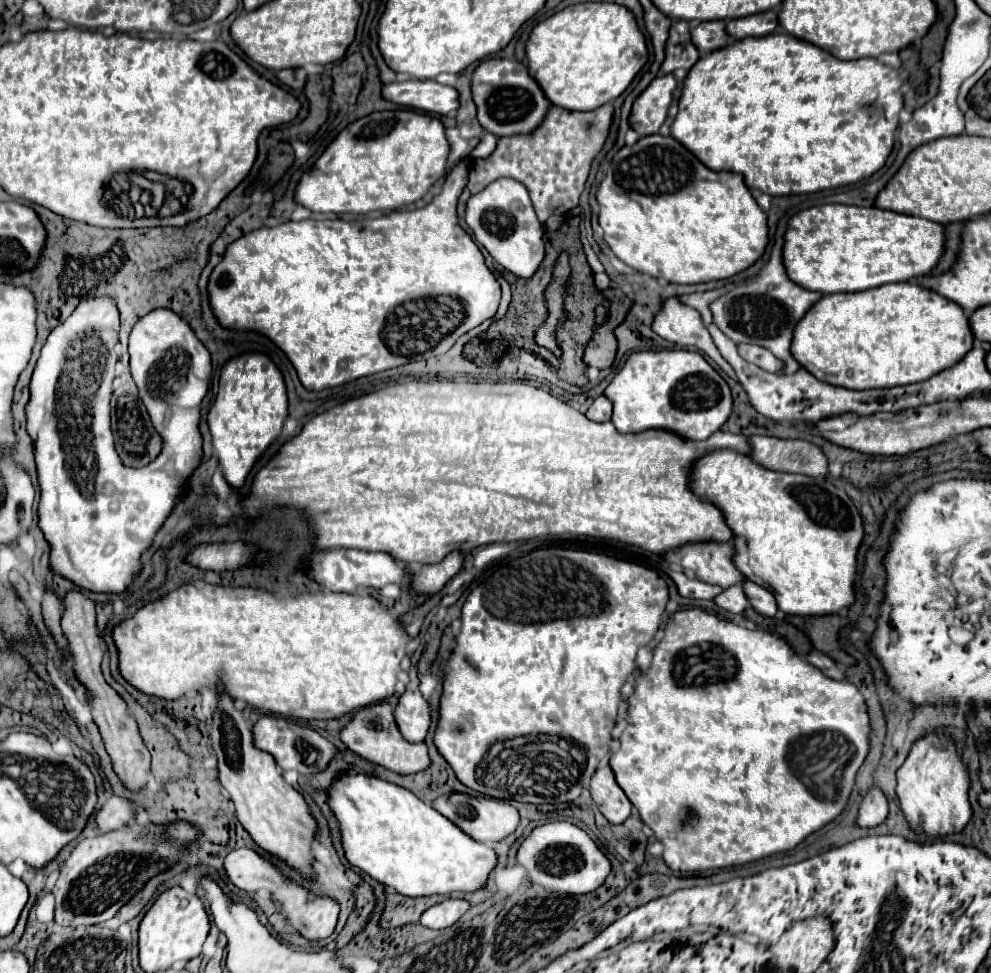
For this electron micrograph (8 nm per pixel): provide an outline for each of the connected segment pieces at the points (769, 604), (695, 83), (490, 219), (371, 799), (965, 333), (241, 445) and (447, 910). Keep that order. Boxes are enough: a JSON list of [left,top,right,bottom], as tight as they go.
[[741,579,777,617],[671,33,903,195],[465,179,545,277],[329,775,497,897],[791,283,973,389],[207,353,287,489],[421,899,469,929]]

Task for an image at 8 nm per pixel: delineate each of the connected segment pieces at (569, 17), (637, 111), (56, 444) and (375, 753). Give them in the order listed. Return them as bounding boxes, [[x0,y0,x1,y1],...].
[[527,3,647,111],[629,73,677,137],[27,297,211,593],[339,701,429,775]]

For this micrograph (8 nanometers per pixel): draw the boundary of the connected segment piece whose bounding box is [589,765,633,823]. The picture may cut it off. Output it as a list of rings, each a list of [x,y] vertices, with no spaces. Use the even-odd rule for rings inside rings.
[[[607,765],[595,771],[595,775],[591,777],[589,789],[591,789],[593,801],[597,803],[599,811],[605,815],[609,823],[623,823],[631,815],[633,805],[623,793],[623,789],[617,785],[613,771]]]

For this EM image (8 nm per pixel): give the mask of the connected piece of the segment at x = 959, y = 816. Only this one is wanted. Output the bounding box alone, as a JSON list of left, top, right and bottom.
[895,737,971,839]

